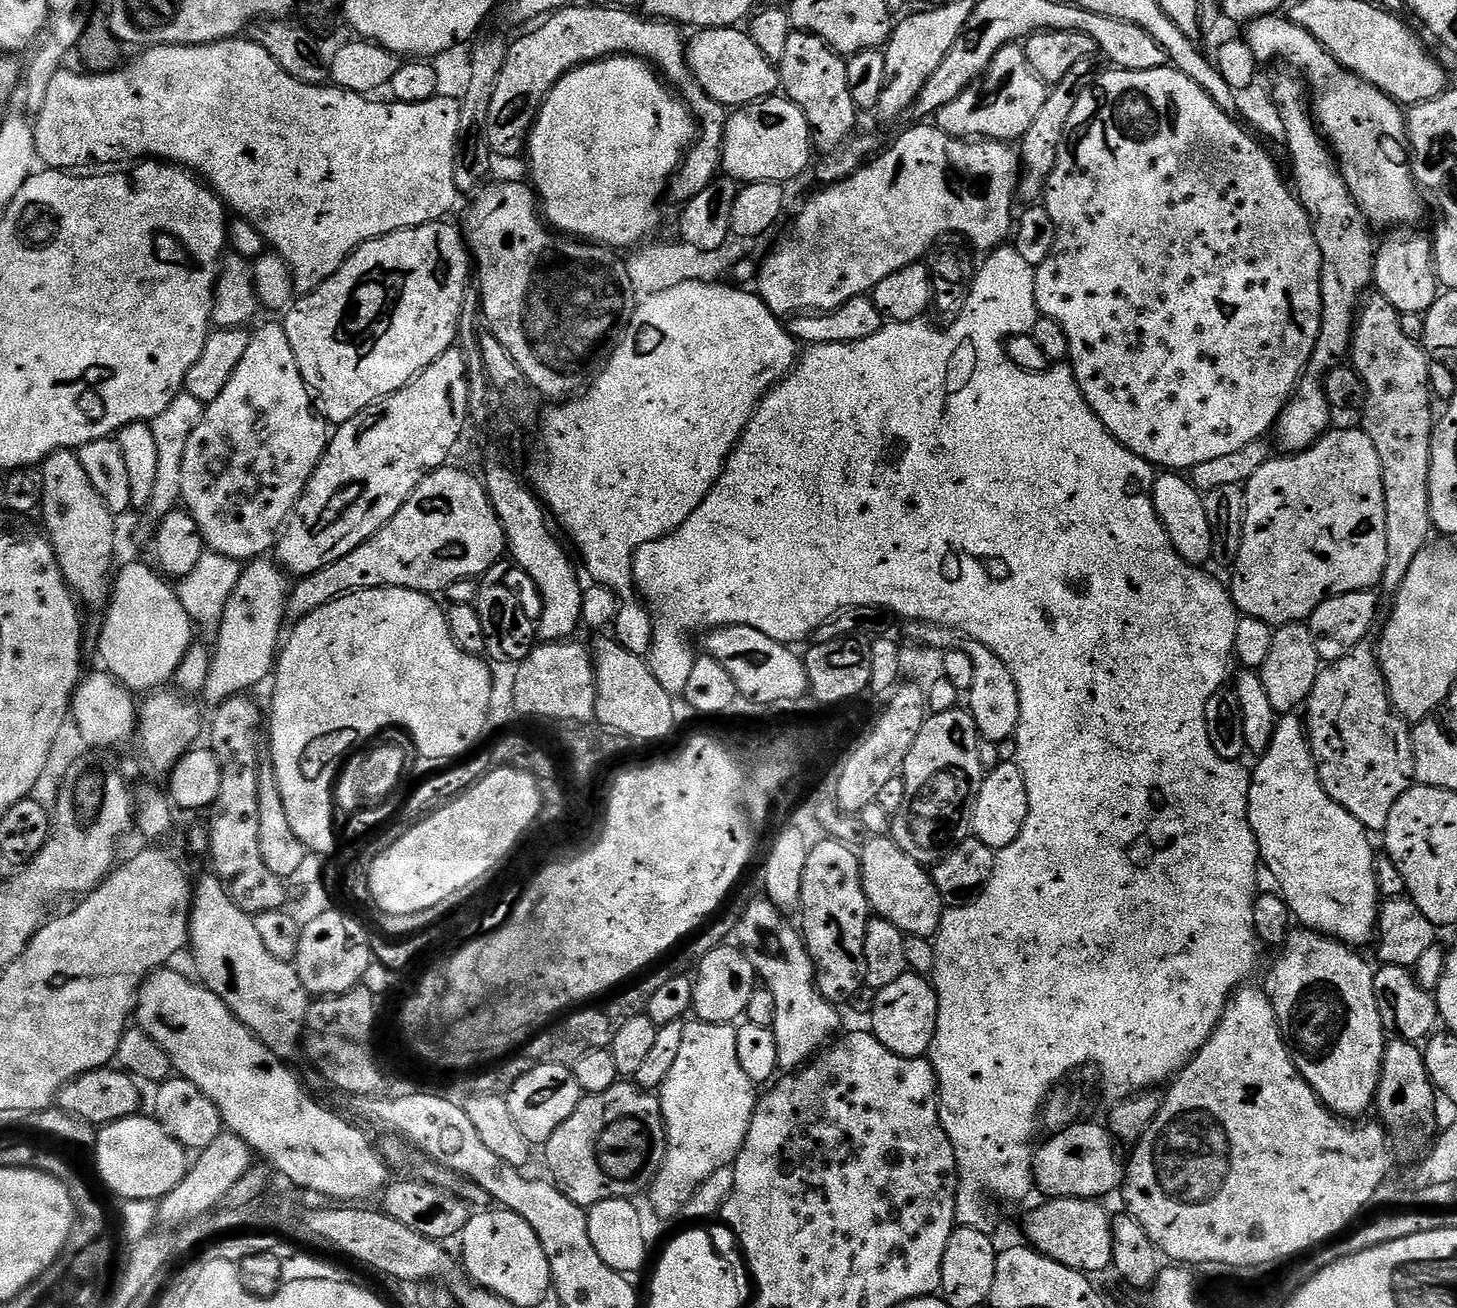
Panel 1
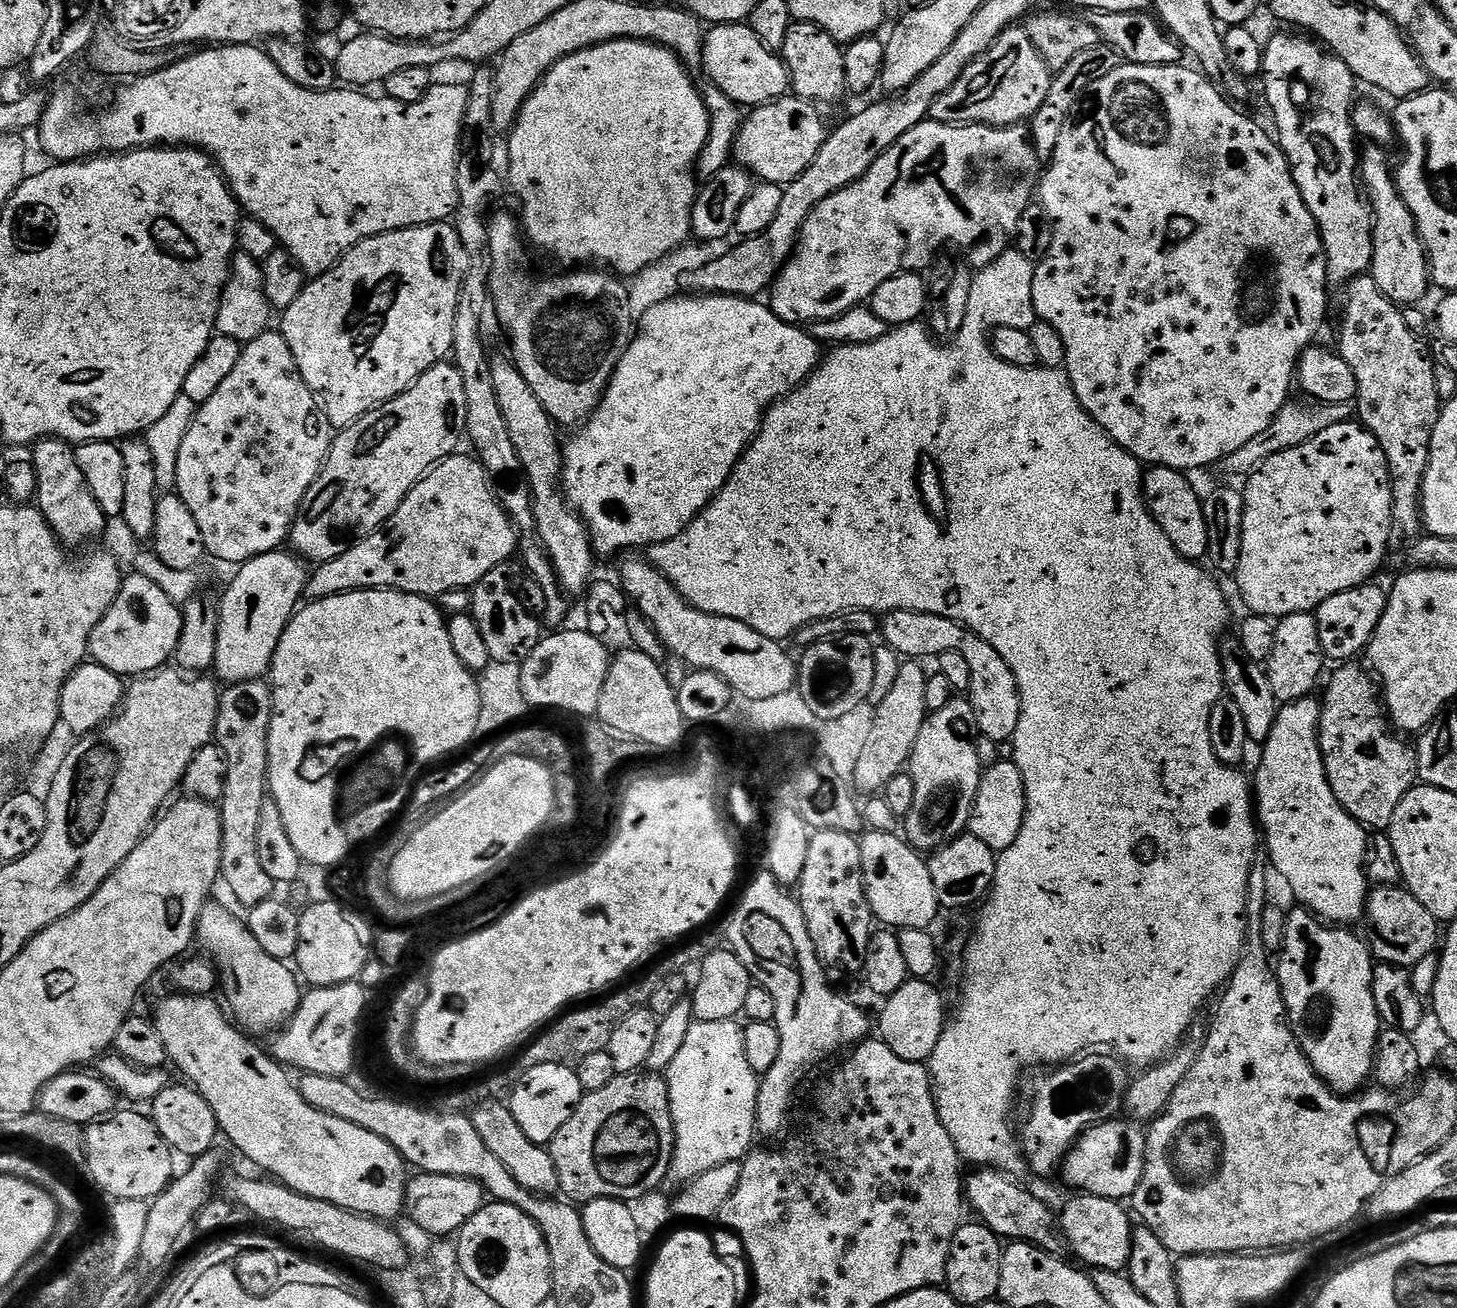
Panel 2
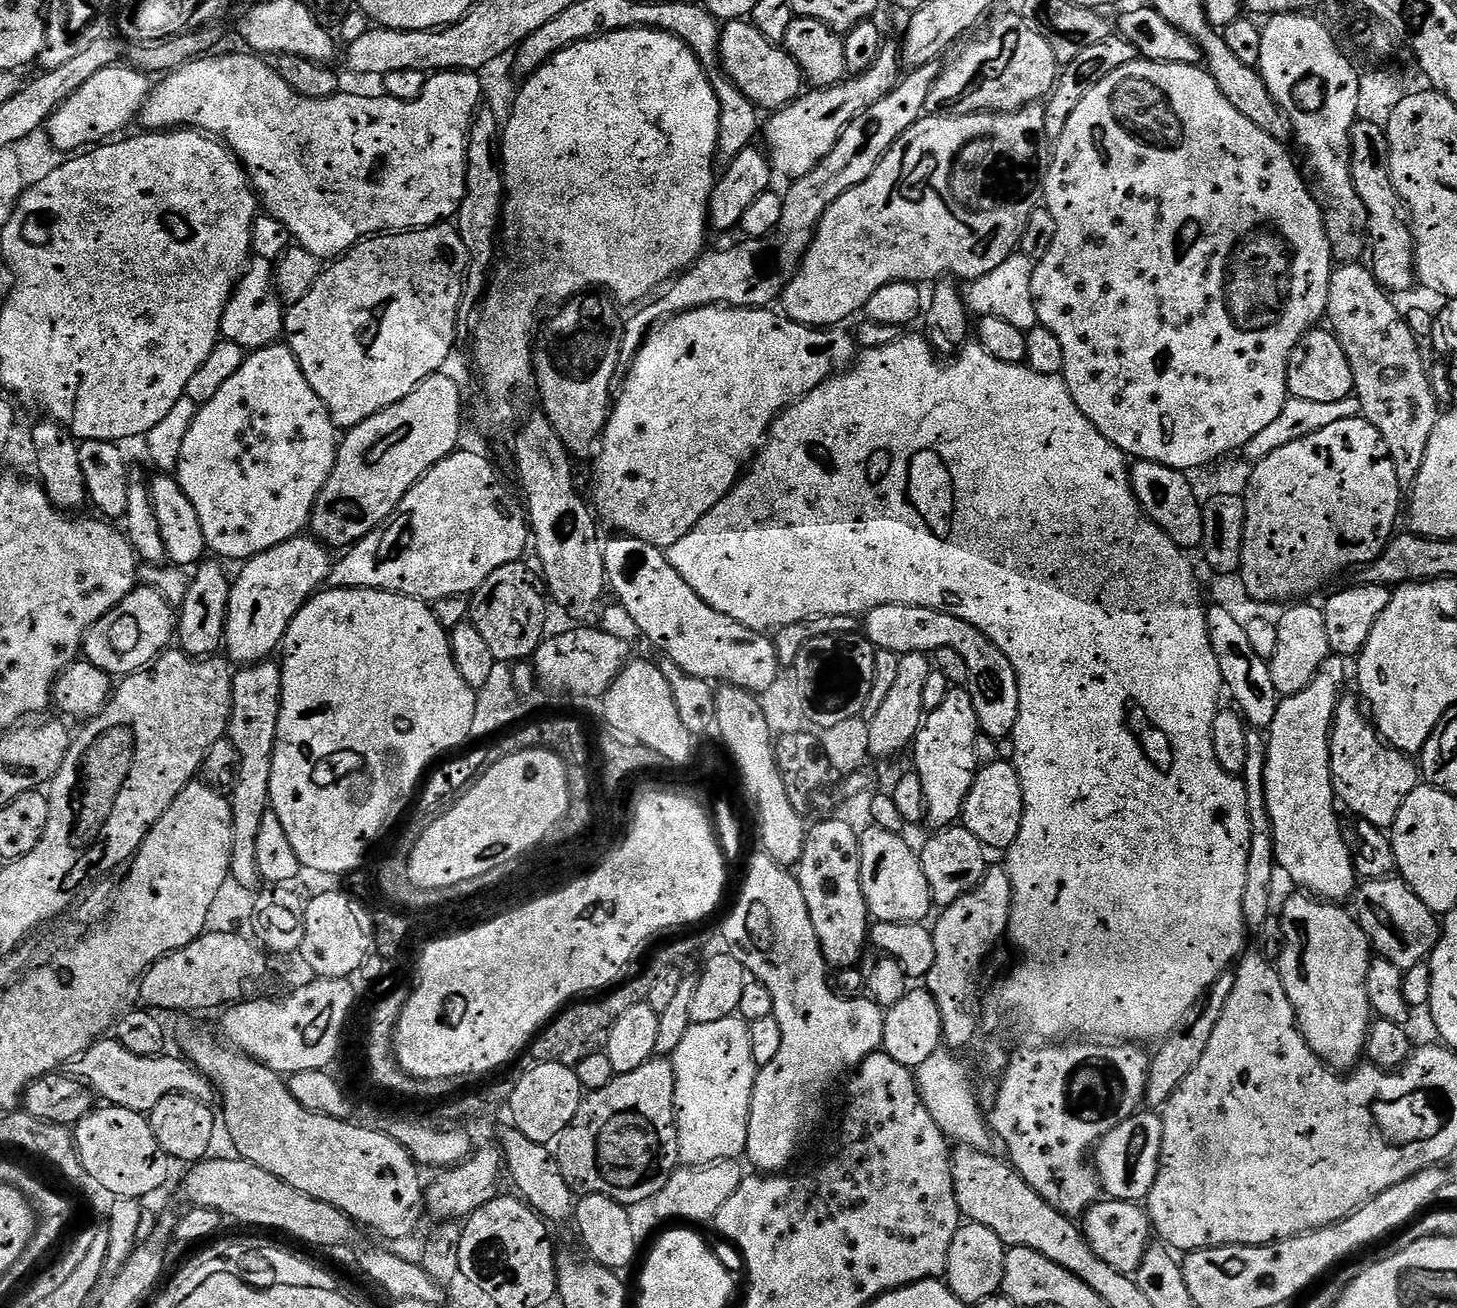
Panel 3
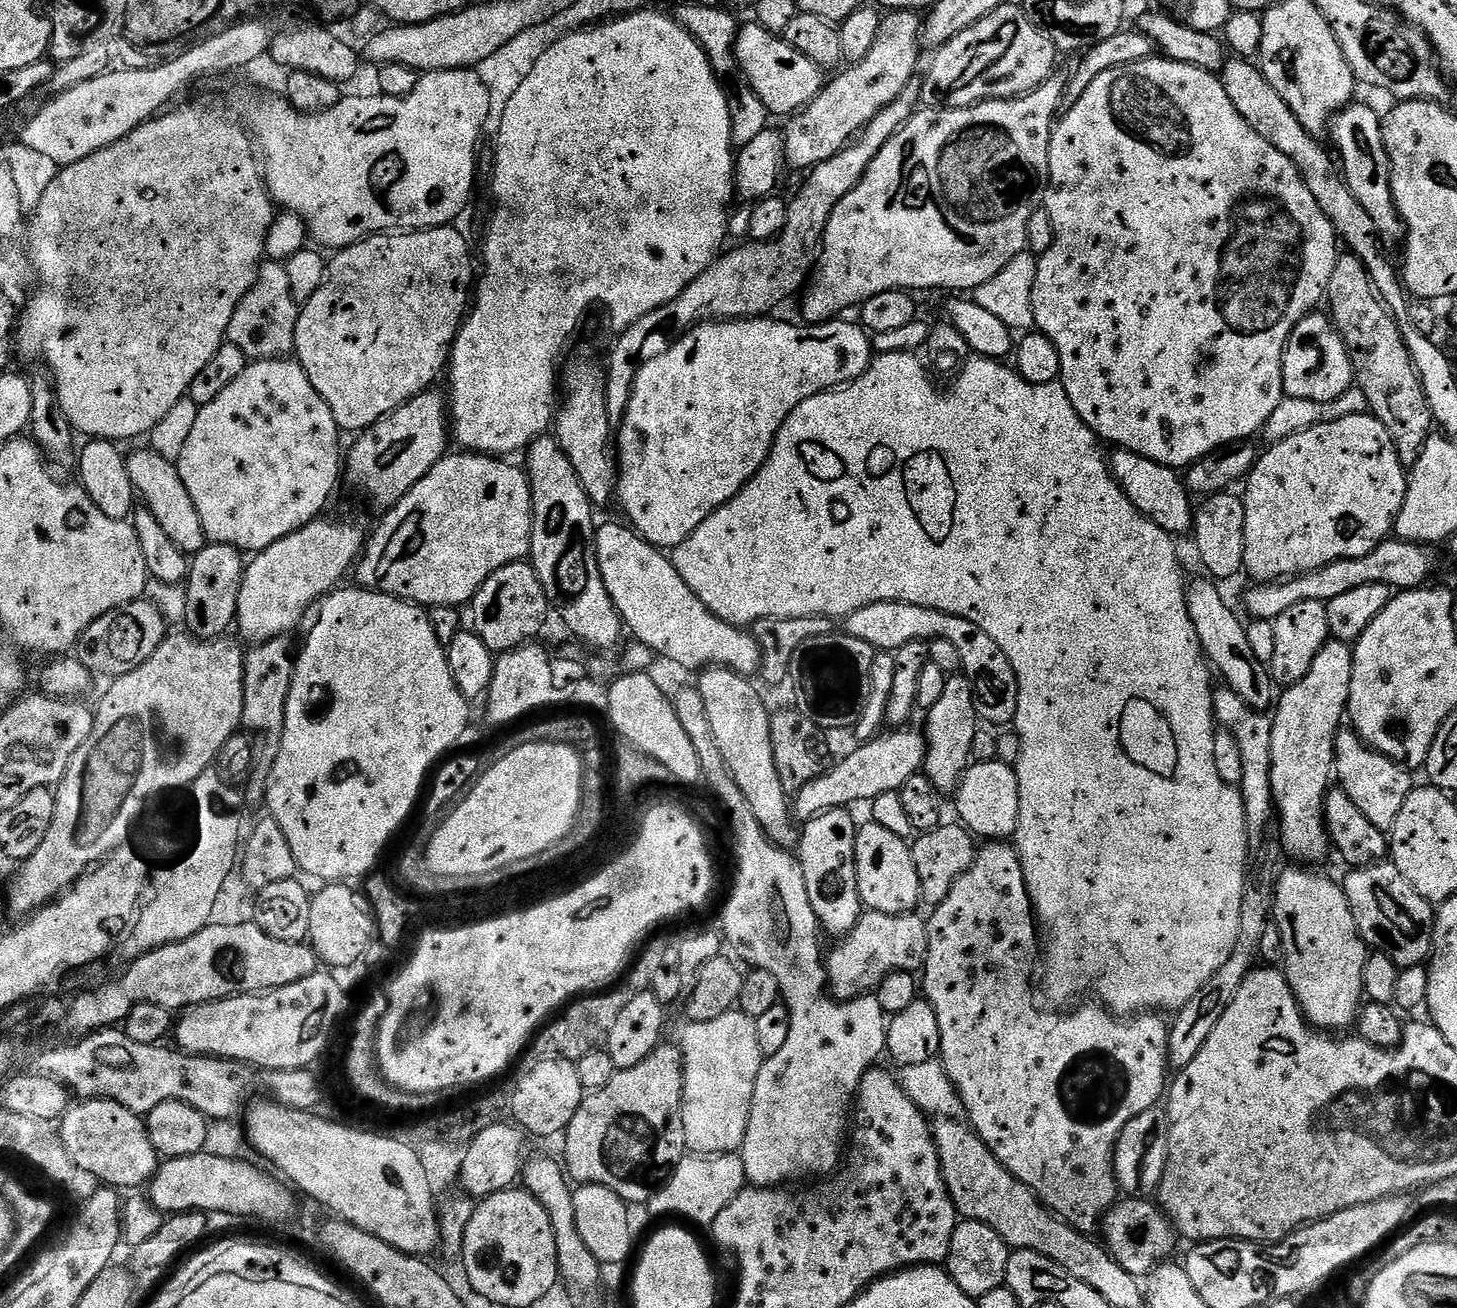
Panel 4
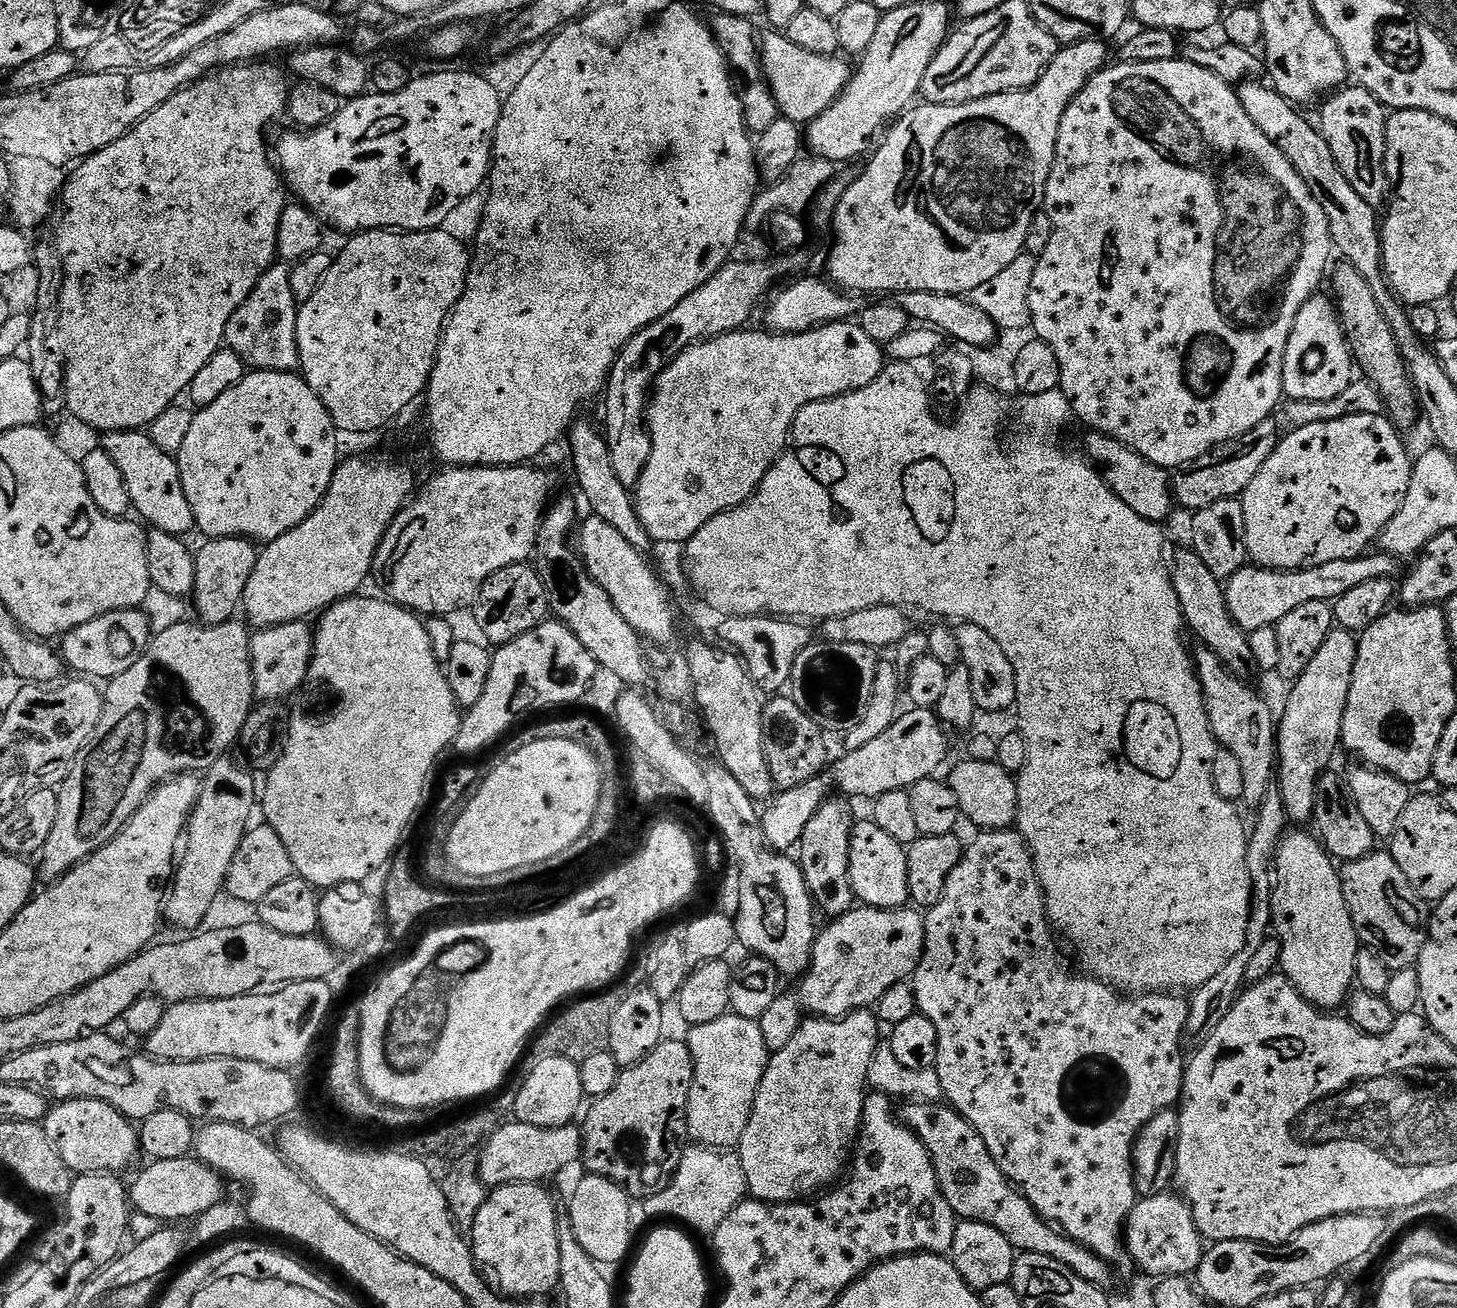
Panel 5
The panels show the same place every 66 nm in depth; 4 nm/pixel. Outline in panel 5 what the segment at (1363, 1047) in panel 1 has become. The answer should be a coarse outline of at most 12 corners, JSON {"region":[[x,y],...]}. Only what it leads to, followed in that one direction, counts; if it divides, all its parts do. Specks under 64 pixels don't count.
{"region":[[1289,831],[1276,851],[1279,971],[1336,1010],[1362,945],[1337,865]]}

